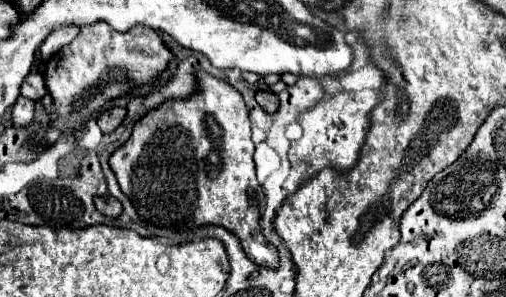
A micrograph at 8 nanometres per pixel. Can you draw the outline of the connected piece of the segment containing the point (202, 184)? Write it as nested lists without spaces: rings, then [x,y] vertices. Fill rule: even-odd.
[[[199,72],[197,78],[201,88],[199,94],[183,102],[169,100],[135,124],[131,138],[121,148],[117,148],[109,158],[111,170],[117,176],[119,188],[123,190],[123,194],[127,194],[137,214],[145,222],[171,230],[223,226],[239,238],[243,252],[253,264],[275,270],[279,266],[277,248],[265,242],[259,228],[259,212],[265,204],[265,198],[255,176],[255,144],[251,142],[251,122],[245,100],[241,92],[227,84],[223,78],[209,76],[207,72]]]

